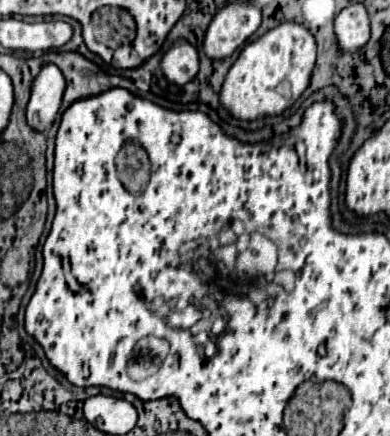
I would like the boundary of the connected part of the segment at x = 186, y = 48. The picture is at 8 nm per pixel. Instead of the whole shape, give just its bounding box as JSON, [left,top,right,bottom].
[161,38,199,86]

